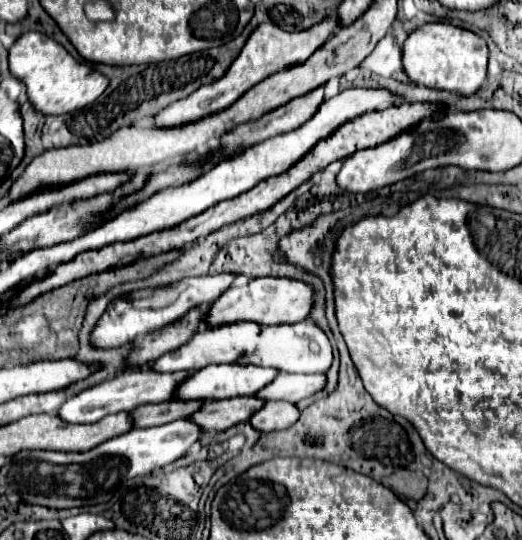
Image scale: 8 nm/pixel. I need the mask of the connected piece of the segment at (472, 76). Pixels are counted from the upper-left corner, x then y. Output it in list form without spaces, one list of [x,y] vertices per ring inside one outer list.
[[[425,23],[403,45],[403,71],[411,81],[425,87],[471,95],[487,79],[487,53],[487,43],[473,31],[449,23]]]

